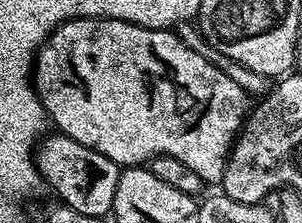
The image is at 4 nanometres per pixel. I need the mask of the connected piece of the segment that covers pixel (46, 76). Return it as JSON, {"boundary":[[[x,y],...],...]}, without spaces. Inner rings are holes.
{"boundary":[[[96,16],[81,18],[80,20],[67,20],[64,24],[56,26],[47,41],[39,47],[33,65],[33,83],[36,92],[39,93],[39,100],[46,109],[50,123],[56,124],[62,135],[81,142],[81,146],[89,146],[89,150],[97,150],[97,154],[105,154],[115,164],[120,166],[143,166],[155,159],[156,156],[172,156],[177,162],[185,162],[194,172],[201,174],[204,185],[218,185],[225,174],[227,157],[231,155],[231,149],[237,139],[237,133],[243,127],[249,111],[248,93],[243,91],[229,74],[225,74],[217,66],[213,66],[197,50],[189,50],[185,42],[175,35],[174,31],[161,28],[142,28],[140,24],[130,24],[124,20],[102,20]]]}

